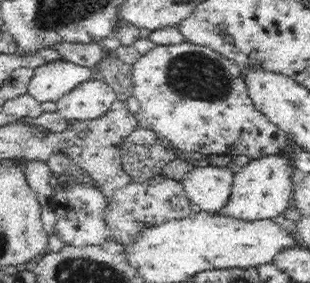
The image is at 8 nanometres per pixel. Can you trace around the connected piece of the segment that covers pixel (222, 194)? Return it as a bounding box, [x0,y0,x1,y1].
[181,167,233,213]

